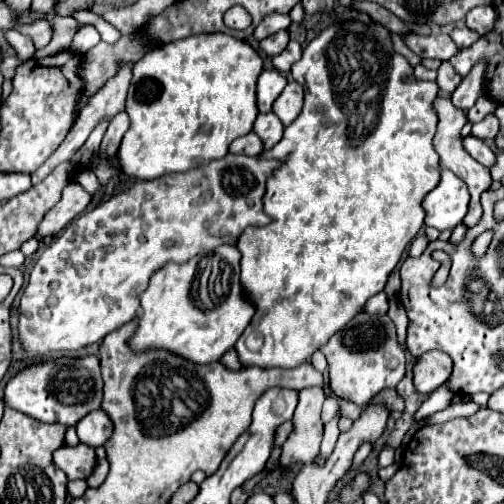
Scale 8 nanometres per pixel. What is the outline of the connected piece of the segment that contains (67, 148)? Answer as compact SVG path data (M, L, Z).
M121 64L121 68L119 68L119 72L117 72L117 76L115 78L111 78L91 100L89 100L89 104L87 106L83 106L83 110L79 112L79 118L75 120L75 126L71 128L71 132L67 134L67 138L61 142L61 146L57 148L57 152L31 176L33 178L33 184L37 184L37 182L41 182L59 162L65 162L65 160L71 160L73 158L73 154L83 146L83 142L89 138L89 134L93 132L93 128L101 122L101 120L111 120L115 114L119 114L119 112L123 112L125 110L125 96L127 96L127 88L129 88L129 80L131 80L131 68L133 68L133 64Z

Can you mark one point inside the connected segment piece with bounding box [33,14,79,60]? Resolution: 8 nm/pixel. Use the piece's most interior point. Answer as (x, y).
(63, 35)

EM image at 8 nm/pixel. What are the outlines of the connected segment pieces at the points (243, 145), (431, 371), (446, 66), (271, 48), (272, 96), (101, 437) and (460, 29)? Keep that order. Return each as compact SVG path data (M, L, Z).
M249 132L247 136L241 136L237 138L231 148L229 148L231 154L245 154L245 156L259 156L263 152L263 142L261 138L257 138L253 132Z
M427 352L417 358L413 366L413 384L417 392L431 394L441 384L445 384L451 376L453 362L443 352Z
M443 62L443 64L439 66L437 74L439 74L439 76L437 76L439 88L441 88L445 94L453 94L455 88L459 86L461 78L455 74L455 70L451 70L451 64L449 64L449 62Z
M279 30L279 32L275 32L273 36L267 36L261 42L261 50L265 50L269 56L275 56L275 54L281 54L285 50L287 42L289 42L289 32L287 30Z
M265 70L259 76L259 84L257 84L259 112L271 112L273 102L279 98L279 94L283 92L285 86L287 86L287 80L285 80L285 76L281 72Z
M103 410L91 412L77 424L79 440L91 448L103 446L111 438L111 434L113 434L113 422Z
M455 26L451 30L451 38L457 44L457 48L469 48L471 44L475 44L479 40L479 34L475 34L475 30L471 30L467 26Z

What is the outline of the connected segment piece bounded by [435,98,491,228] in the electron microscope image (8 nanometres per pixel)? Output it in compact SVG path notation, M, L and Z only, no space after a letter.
M437 98L435 100L435 110L439 114L439 126L437 126L437 134L435 134L435 148L437 148L437 154L441 156L441 168L449 168L453 170L469 188L471 192L471 206L469 206L469 212L467 216L463 218L463 226L475 226L479 220L481 220L481 204L479 204L479 194L483 190L487 190L491 186L491 172L487 166L475 162L475 158L471 158L463 144L461 144L461 128L467 124L467 116L463 110L455 108L453 102L449 98Z

